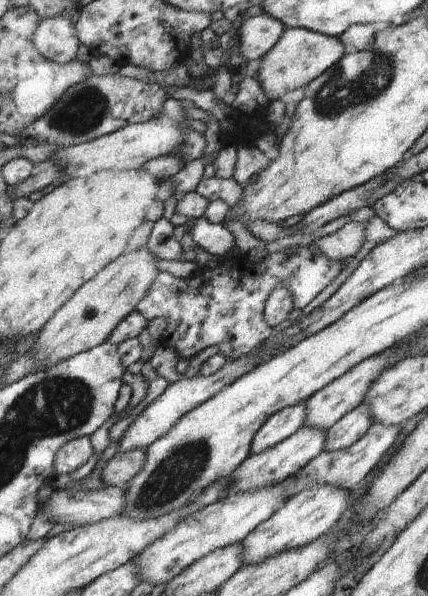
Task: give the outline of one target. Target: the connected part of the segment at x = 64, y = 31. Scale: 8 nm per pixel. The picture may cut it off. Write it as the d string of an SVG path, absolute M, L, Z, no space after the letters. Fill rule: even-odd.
M69 17L48 18L38 25L34 45L47 59L60 65L78 60L81 41L76 24Z

